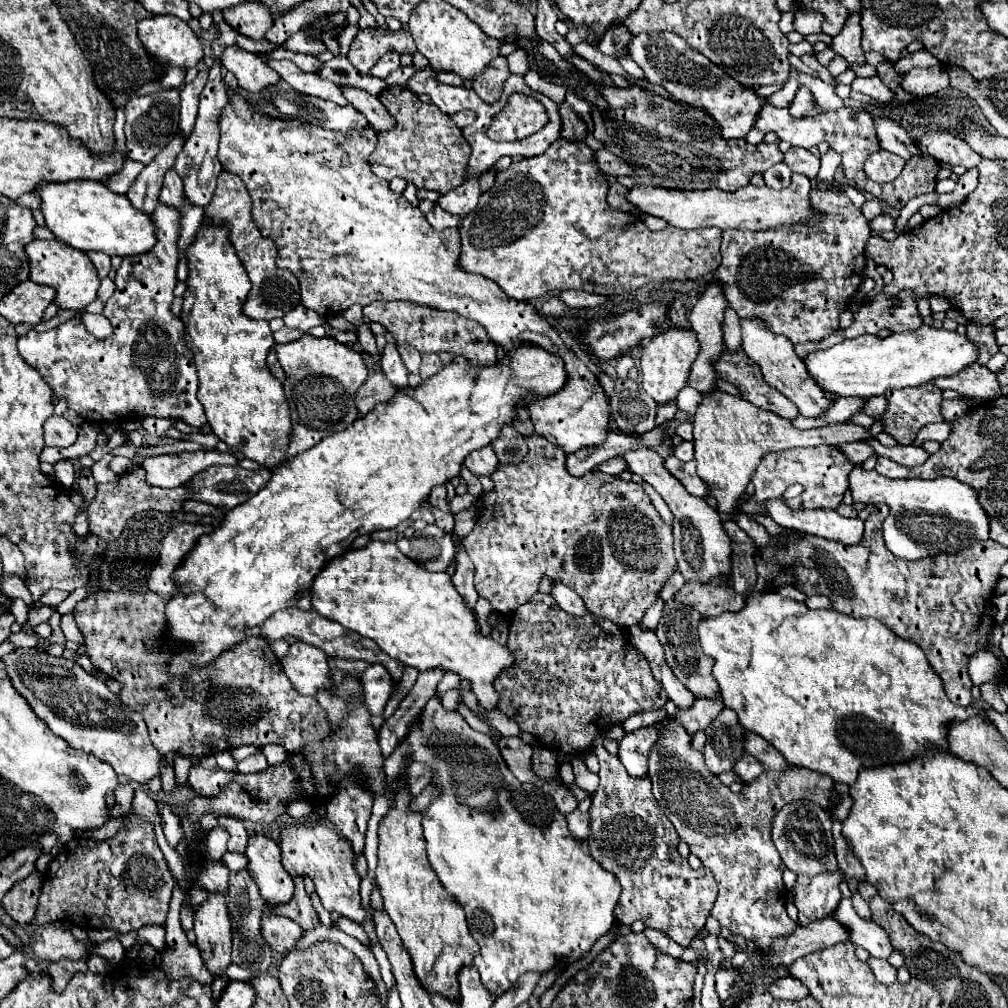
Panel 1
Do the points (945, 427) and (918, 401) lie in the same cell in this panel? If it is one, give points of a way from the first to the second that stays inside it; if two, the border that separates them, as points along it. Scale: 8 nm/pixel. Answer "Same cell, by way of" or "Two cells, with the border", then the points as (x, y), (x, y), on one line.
Two cells, with the border (911, 445), (915, 441), (916, 435), (920, 431), (920, 429), (922, 429), (930, 423), (941, 423), (944, 421)

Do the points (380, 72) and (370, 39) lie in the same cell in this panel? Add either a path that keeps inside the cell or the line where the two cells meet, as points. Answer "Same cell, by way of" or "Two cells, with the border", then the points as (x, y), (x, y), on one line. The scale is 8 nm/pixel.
Two cells, with the border (370, 73), (371, 68), (387, 52), (397, 51), (402, 54)

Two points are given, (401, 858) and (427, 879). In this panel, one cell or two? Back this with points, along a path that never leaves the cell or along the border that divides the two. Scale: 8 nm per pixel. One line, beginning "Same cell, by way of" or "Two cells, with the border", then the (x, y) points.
Same cell, by way of (412, 874)

